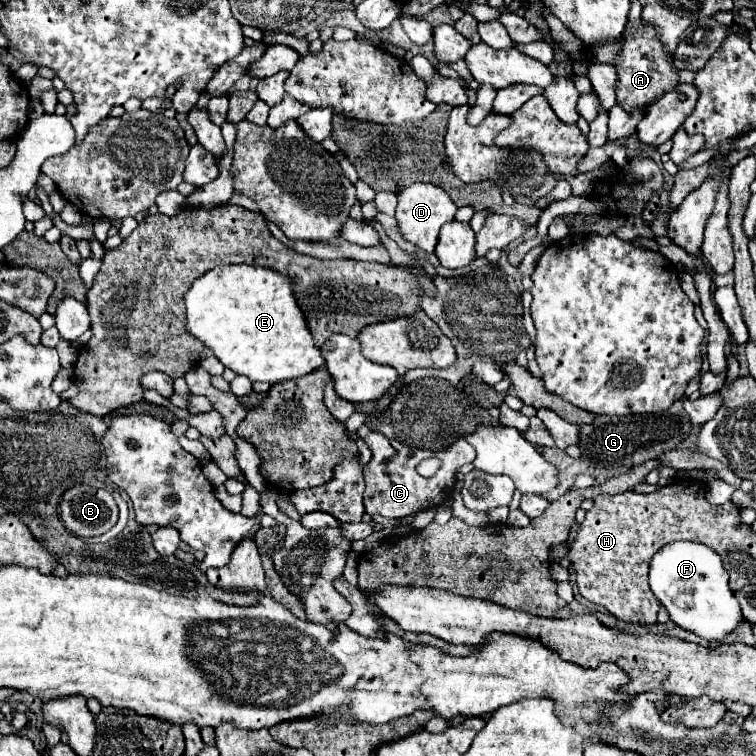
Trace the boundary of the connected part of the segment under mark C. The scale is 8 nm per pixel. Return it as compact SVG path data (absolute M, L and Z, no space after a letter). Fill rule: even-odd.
M371 432L363 442L371 450L371 460L363 468L363 478L365 478L363 504L365 504L365 512L371 514L371 516L379 514L379 516L385 516L385 518L405 518L405 516L421 512L425 508L433 508L433 506L443 504L445 498L449 500L451 494L453 494L457 468L475 460L475 450L473 450L473 446L469 446L469 442L465 442L465 438L459 438L449 448L435 450L435 452L405 446L397 440L385 438L379 432ZM431 456L441 460L441 468L435 476L423 478L421 474L417 474L415 466L423 458L431 458Z

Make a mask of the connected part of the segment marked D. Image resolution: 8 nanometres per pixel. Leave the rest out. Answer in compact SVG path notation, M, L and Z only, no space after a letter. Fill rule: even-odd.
M413 184L405 190L401 190L397 194L397 210L395 210L395 218L397 218L397 226L401 230L401 236L419 246L425 252L433 252L437 246L437 234L441 230L441 226L449 220L453 220L457 206L449 200L449 196L445 194L445 190L441 190L439 186L433 184Z

